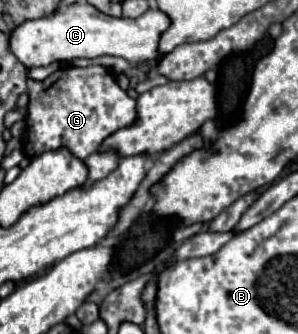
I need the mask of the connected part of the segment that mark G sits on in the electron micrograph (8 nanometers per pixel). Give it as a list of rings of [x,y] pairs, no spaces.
[[[103,66],[61,68],[45,80],[27,78],[27,118],[23,150],[29,158],[43,152],[67,148],[79,160],[91,156],[103,138],[135,122],[135,100],[115,82],[111,70]]]

